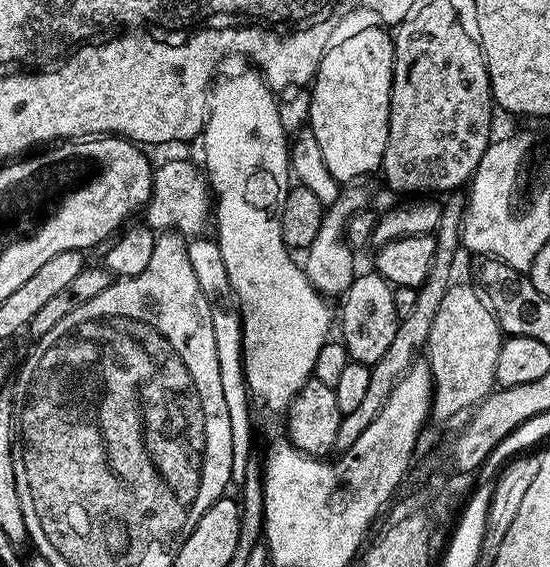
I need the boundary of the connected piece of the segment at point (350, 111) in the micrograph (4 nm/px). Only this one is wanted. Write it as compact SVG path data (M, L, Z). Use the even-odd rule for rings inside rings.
M387 27L383 32L360 32L340 48L325 49L311 81L307 127L318 138L326 170L341 185L381 171L388 141L395 49L393 33Z

